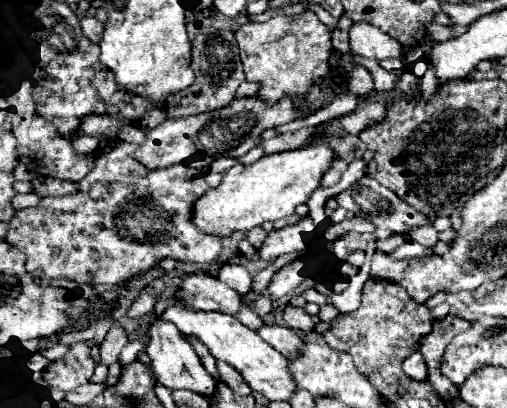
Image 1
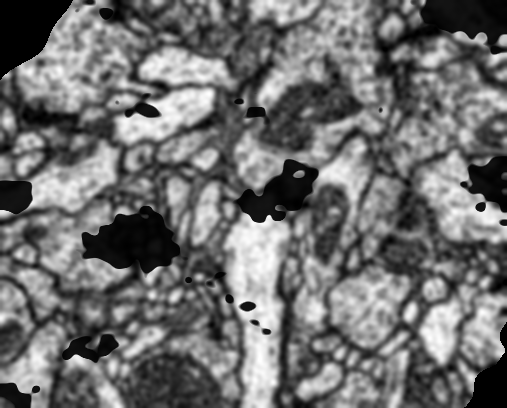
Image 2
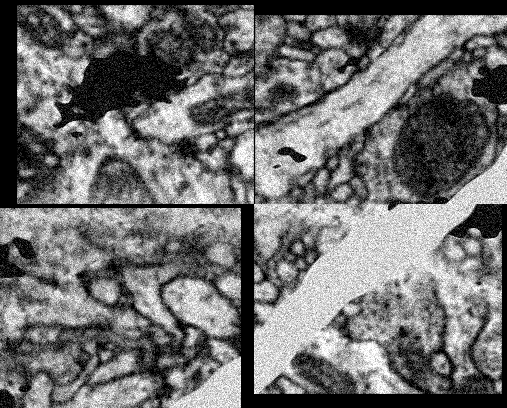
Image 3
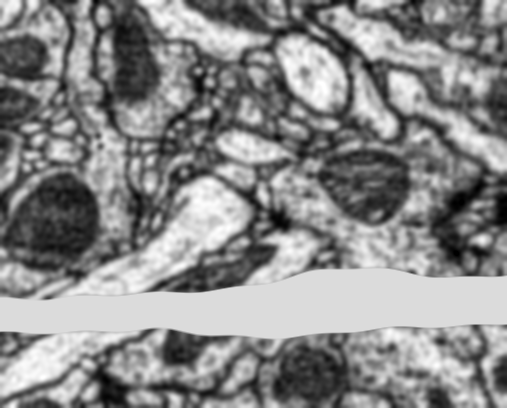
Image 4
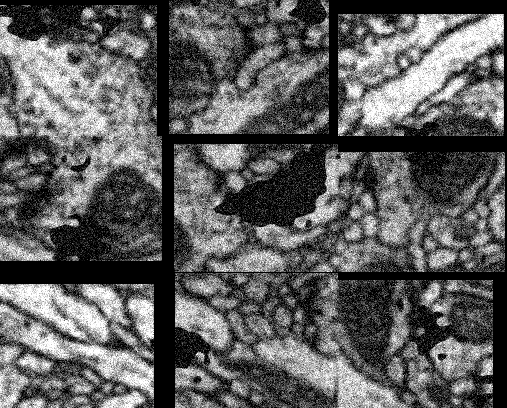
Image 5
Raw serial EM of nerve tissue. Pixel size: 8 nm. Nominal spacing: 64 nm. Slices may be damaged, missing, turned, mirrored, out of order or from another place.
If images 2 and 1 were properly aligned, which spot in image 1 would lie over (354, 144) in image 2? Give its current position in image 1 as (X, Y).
(160, 150)

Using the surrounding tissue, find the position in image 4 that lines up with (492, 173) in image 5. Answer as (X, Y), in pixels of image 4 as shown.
(10, 204)

